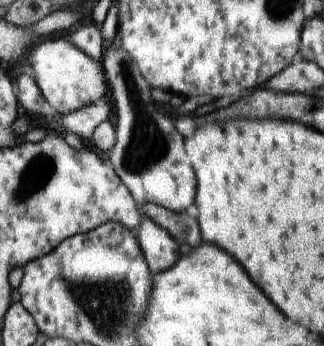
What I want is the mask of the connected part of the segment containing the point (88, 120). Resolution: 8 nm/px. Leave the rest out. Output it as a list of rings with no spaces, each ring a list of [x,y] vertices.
[[[110,97],[104,98],[95,104],[67,112],[65,116],[65,129],[81,138],[92,138],[95,128],[115,117],[115,107]]]

